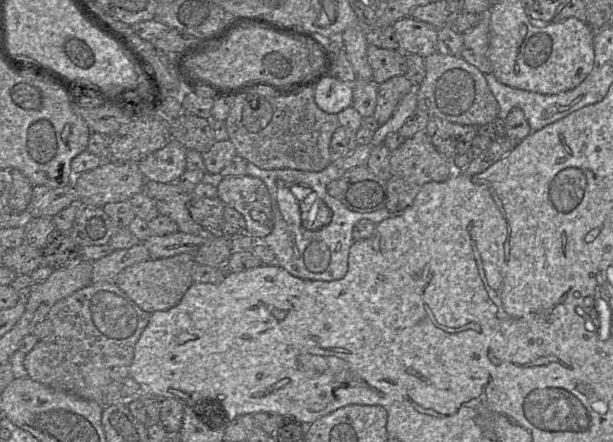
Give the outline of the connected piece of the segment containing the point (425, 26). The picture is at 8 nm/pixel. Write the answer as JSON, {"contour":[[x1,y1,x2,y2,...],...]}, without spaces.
{"contour":[[407,16,397,20,392,27,403,53,426,58,437,51,438,29,429,23]]}

